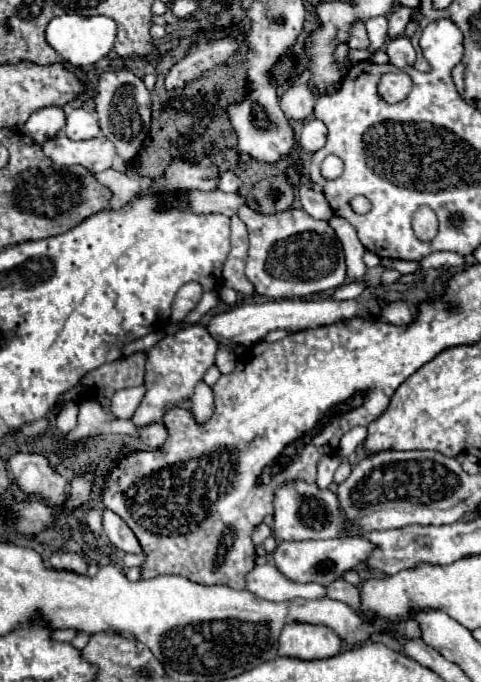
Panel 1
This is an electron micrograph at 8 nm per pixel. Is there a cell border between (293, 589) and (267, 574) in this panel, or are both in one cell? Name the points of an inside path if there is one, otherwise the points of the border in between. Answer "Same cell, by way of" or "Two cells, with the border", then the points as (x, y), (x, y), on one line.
Same cell, by way of (281, 581)

